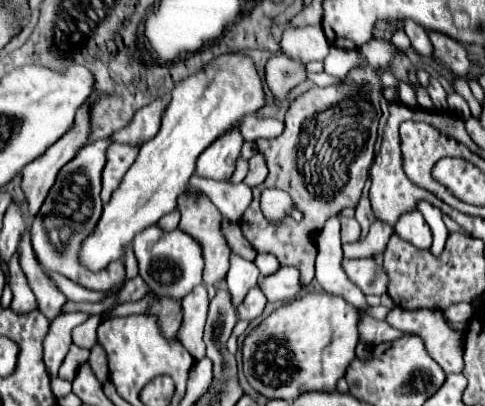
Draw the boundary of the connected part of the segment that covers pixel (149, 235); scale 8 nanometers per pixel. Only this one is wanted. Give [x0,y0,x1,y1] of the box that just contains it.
[132,226,204,300]

